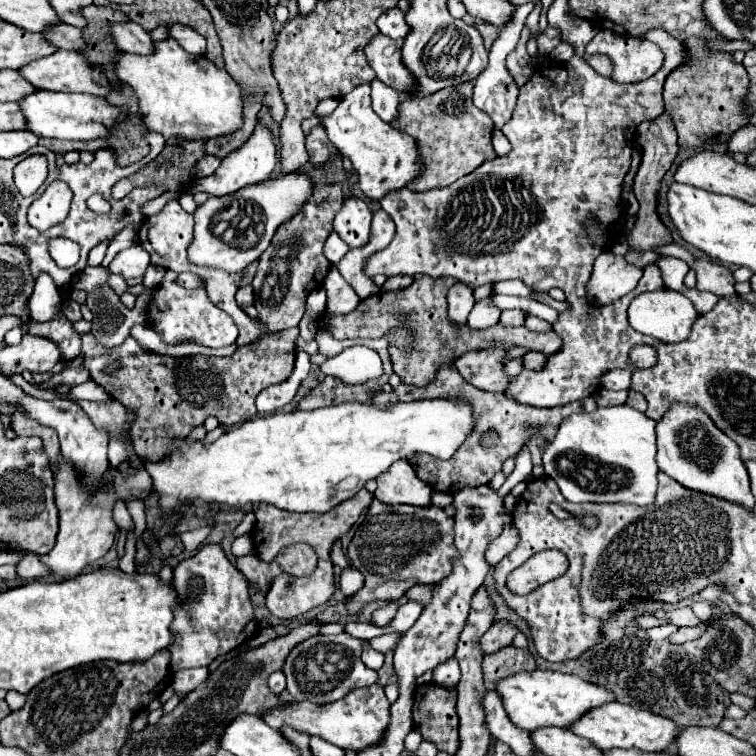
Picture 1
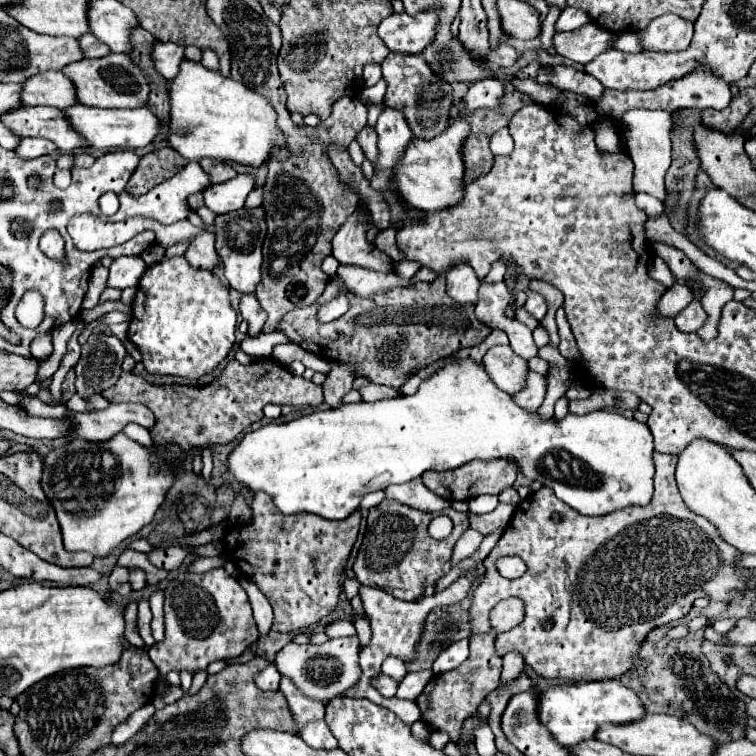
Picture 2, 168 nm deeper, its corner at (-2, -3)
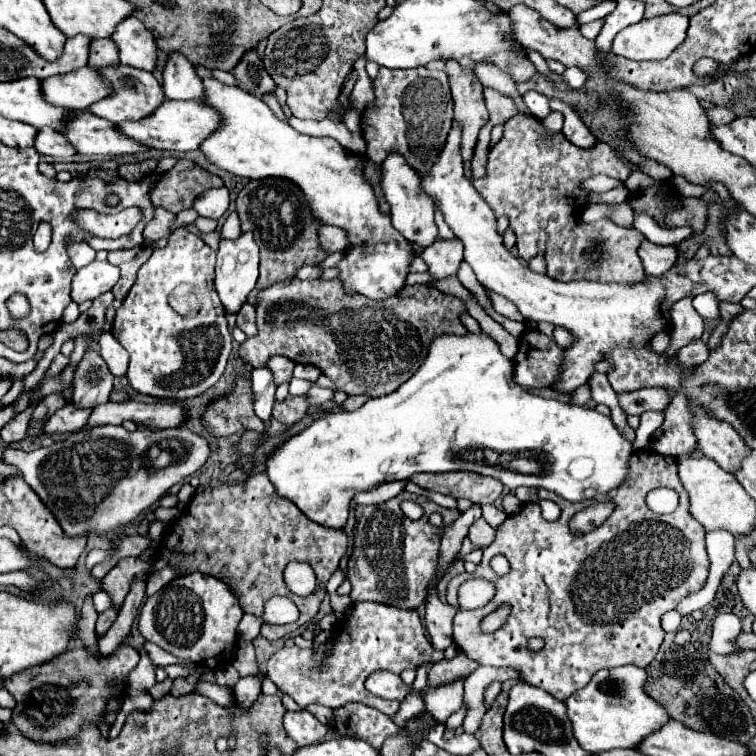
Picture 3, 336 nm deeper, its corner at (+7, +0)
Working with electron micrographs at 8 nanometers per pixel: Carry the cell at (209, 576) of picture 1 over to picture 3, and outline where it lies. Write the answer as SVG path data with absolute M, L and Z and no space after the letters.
M191 572L177 576L173 582L147 598L139 616L139 630L145 640L155 642L177 658L187 658L213 670L231 662L241 616L243 610L223 580Z

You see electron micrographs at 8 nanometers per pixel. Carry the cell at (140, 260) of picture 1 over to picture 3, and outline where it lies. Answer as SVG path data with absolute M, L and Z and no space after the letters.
M91 262L89 266L77 270L73 276L73 290L71 298L79 304L83 300L95 300L103 292L111 290L119 280L119 268L105 262Z

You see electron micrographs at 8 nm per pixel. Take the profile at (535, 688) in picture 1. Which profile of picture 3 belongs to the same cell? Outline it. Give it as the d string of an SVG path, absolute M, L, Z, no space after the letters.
M637 666L599 670L585 688L565 700L567 718L571 720L573 734L583 750L597 754L613 748L635 748L645 734L651 734L669 720L665 710L645 694L645 678L645 670Z

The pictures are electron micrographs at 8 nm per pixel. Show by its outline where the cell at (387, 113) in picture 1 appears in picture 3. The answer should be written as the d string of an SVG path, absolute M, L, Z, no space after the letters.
M389 152L387 158L379 164L379 184L383 190L385 200L391 206L391 218L393 218L393 226L411 242L415 242L419 248L427 248L431 246L439 234L437 234L437 224L433 220L433 204L429 202L429 198L421 198L421 194L417 194L417 186L419 186L419 178L417 172L407 164L403 154L397 152Z

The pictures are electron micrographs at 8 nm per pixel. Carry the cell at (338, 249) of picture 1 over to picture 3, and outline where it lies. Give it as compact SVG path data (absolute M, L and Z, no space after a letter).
M303 266L301 270L297 270L297 278L299 280L315 280L323 274L321 266Z

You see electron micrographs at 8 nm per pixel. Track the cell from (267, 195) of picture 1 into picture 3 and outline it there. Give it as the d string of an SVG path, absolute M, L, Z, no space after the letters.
M243 232L235 240L221 238L219 250L217 250L217 266L215 266L215 288L227 312L235 312L237 308L241 308L249 292L255 288L255 282L259 276L257 266L259 266L259 246L255 244L251 232Z

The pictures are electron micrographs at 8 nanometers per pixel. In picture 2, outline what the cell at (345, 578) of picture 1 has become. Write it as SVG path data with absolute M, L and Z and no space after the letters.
M480 563L474 571L470 571L468 575L460 577L456 583L452 583L448 589L432 595L432 597L422 597L420 601L408 602L400 601L396 597L392 597L390 593L382 591L382 589L374 589L374 587L360 587L360 599L362 599L362 605L364 605L364 611L368 615L370 622L370 629L372 629L372 639L366 647L360 649L360 669L362 669L362 675L360 675L360 681L350 687L344 695L340 697L350 697L350 699L370 699L377 705L382 705L386 709L390 709L392 713L396 713L406 725L412 725L420 719L420 709L415 701L401 700L396 697L384 698L380 693L370 685L370 679L376 677L380 673L380 667L384 663L386 657L398 657L402 659L404 663L410 663L416 655L416 649L418 649L418 643L420 643L420 637L422 637L422 631L424 631L424 621L428 617L428 613L436 607L436 605L452 605L452 603L460 603L466 593L468 593L468 587L470 583L474 581L474 577L480 577L484 575L484 563Z

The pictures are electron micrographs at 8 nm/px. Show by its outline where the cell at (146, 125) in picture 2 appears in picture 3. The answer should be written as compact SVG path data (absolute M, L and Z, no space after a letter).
M165 100L161 102L149 116L141 120L125 120L115 124L115 128L125 134L127 138L151 146L151 148L161 148L161 150L197 150L199 144L217 128L219 116L211 108L205 108L197 100Z

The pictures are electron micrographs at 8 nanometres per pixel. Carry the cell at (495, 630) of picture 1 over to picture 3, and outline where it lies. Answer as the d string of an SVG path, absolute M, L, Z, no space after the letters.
M463 652L457 654L457 658L453 660L441 660L435 662L433 668L429 670L429 686L437 688L443 684L451 684L455 680L461 680L465 676L469 676L479 664L473 662L471 658L467 658Z

